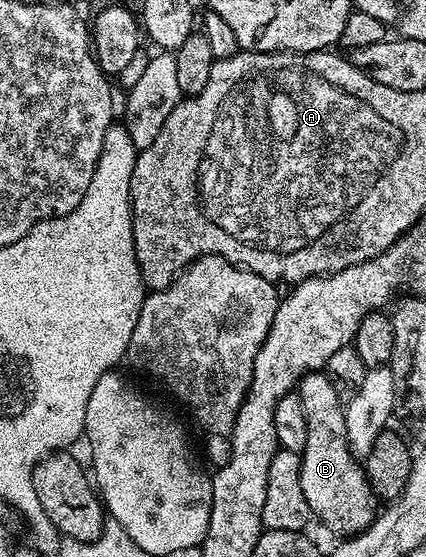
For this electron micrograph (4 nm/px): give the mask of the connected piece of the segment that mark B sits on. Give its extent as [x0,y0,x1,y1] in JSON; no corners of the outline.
[295,370,379,536]

